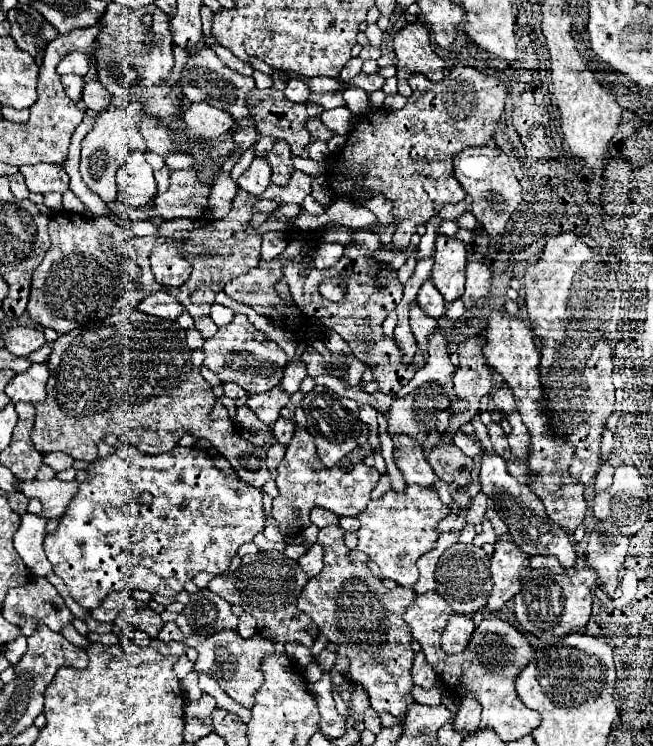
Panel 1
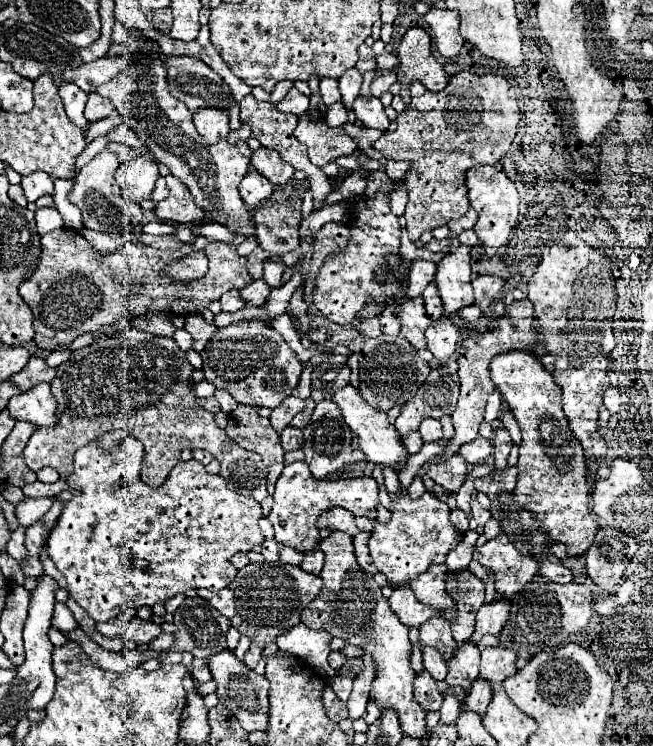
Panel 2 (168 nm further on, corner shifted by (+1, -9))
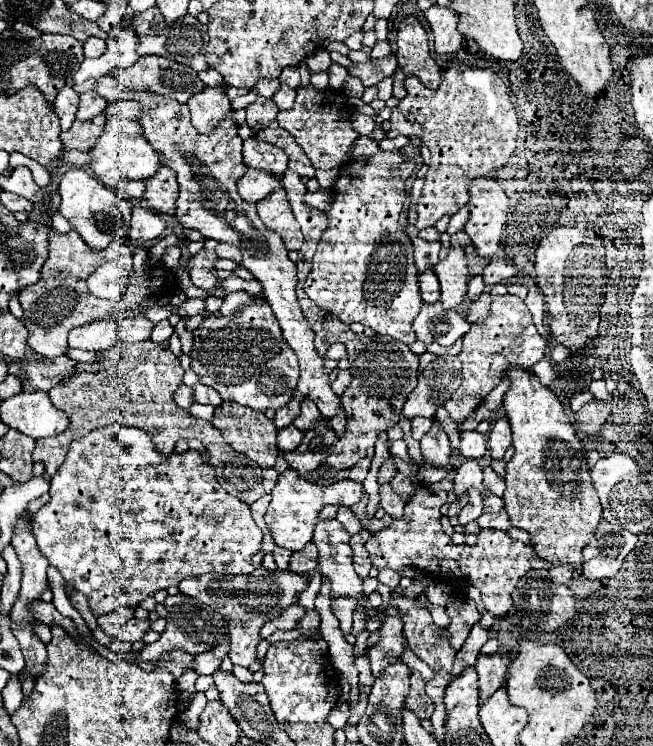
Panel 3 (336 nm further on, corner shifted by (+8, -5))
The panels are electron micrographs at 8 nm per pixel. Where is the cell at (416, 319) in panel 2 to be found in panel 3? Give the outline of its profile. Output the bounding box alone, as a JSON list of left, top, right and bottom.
[303,150,423,344]

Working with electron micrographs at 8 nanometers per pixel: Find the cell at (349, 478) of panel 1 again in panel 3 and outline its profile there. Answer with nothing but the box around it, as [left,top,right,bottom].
[265,468,363,552]

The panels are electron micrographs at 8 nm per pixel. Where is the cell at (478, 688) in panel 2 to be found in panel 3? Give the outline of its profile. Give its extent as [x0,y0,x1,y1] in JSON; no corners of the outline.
[475,654,511,702]

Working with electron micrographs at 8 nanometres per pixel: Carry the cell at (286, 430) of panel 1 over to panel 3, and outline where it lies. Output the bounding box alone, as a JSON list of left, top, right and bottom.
[277,424,303,452]

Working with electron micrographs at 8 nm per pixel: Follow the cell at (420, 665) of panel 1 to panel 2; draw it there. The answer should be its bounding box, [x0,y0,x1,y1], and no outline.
[414,670,442,710]

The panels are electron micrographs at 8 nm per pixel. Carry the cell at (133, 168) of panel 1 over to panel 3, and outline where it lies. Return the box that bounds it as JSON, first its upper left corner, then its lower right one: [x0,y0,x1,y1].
[89,116,159,188]

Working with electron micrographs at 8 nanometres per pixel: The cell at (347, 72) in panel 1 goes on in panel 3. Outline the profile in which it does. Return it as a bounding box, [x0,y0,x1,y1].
[327,62,347,90]

